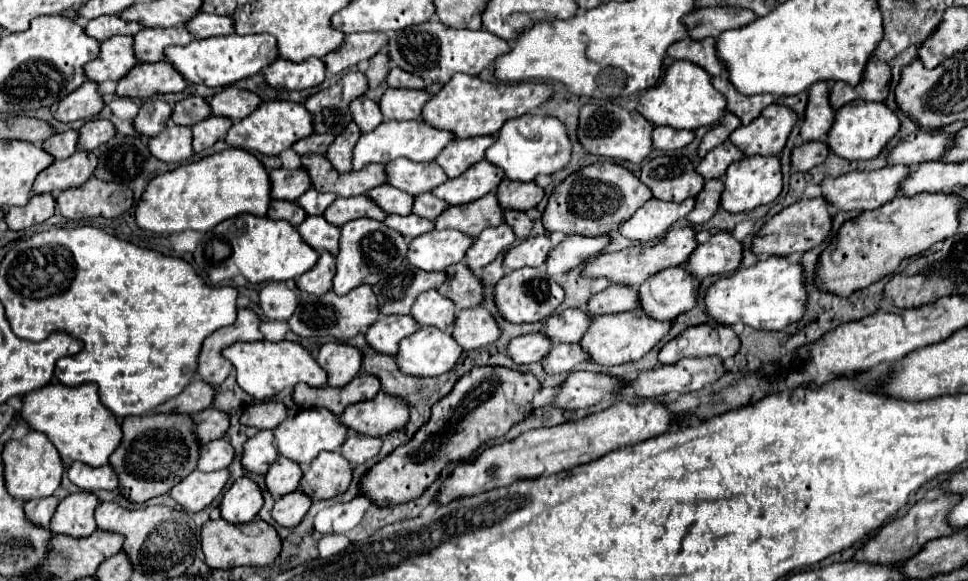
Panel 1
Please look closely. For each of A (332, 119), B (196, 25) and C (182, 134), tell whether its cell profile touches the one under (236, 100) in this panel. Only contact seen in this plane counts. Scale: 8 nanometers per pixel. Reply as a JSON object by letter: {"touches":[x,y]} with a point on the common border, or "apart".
{"A":"apart","B":"apart","C":"apart"}

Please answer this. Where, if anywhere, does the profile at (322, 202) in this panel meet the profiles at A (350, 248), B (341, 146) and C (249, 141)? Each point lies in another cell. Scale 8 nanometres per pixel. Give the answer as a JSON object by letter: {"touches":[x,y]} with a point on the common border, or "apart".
{"A":"apart","B":"apart","C":"apart"}

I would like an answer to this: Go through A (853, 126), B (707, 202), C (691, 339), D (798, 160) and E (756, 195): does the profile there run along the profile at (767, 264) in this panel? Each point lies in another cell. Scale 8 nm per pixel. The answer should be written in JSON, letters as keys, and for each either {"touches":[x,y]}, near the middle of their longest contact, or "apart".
{"A":"apart","B":"apart","C":{"touches":[719,323]},"D":"apart","E":"apart"}

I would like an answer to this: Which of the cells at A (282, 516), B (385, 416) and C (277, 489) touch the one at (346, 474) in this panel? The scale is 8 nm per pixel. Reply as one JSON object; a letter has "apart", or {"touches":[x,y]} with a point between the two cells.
{"A":{"touches":[306,494]},"B":"apart","C":{"touches":[300,479]}}

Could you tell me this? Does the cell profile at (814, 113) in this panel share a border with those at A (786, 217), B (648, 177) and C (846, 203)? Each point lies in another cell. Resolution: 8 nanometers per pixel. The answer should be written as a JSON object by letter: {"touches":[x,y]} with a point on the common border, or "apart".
{"A":"apart","B":"apart","C":"apart"}

